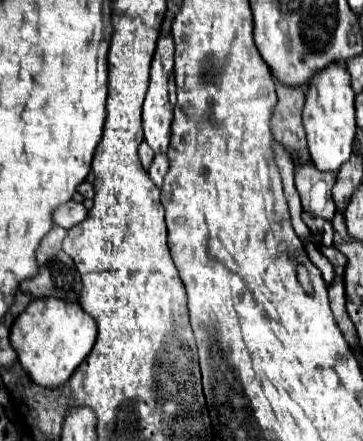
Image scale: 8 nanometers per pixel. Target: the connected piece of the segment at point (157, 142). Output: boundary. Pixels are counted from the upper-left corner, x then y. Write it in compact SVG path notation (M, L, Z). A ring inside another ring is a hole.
M163 33L157 41L155 57L151 63L151 81L149 91L143 103L143 131L145 141L155 153L167 153L169 139L171 139L171 121L173 121L173 107L175 107L175 77L173 77L173 53L175 45L169 33Z

